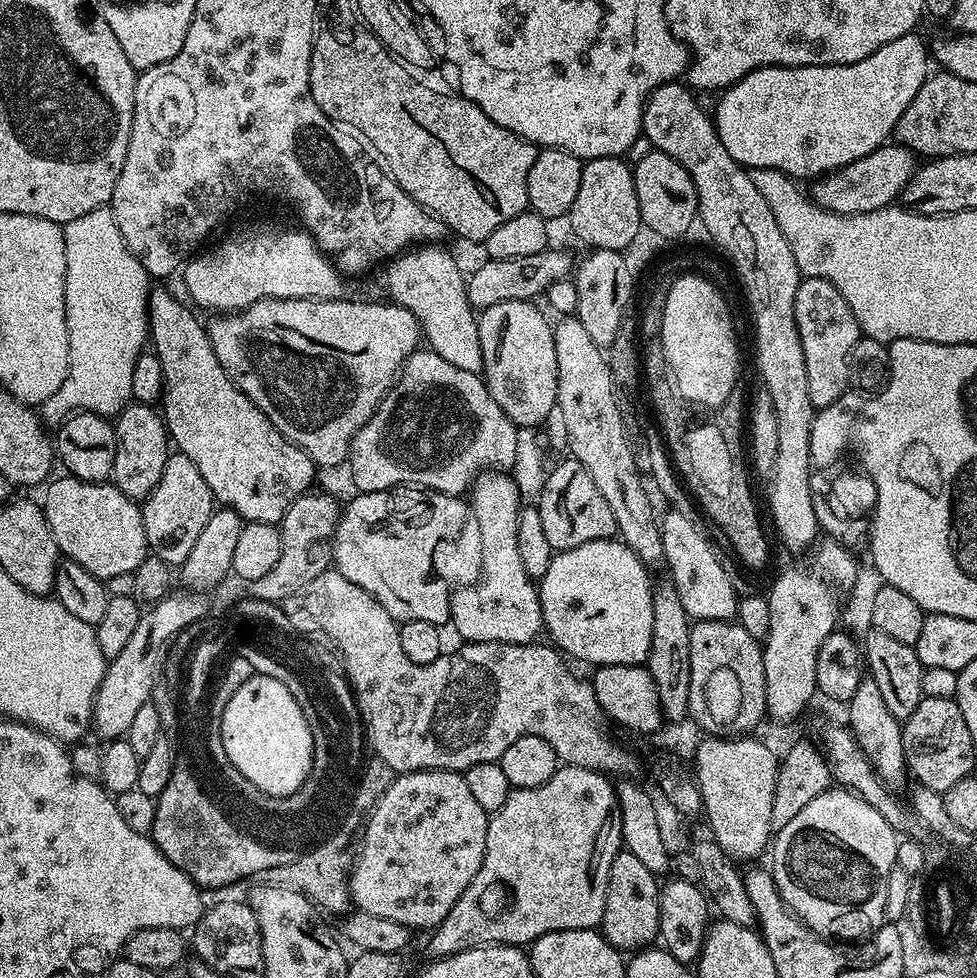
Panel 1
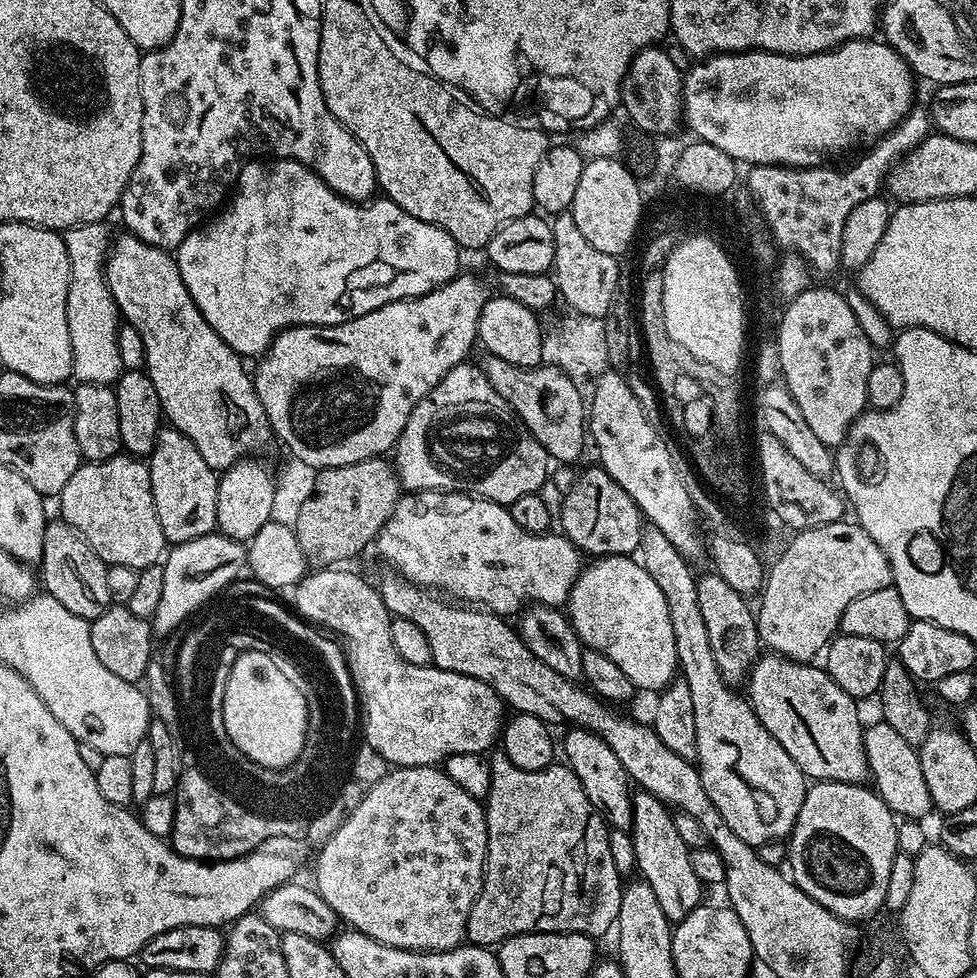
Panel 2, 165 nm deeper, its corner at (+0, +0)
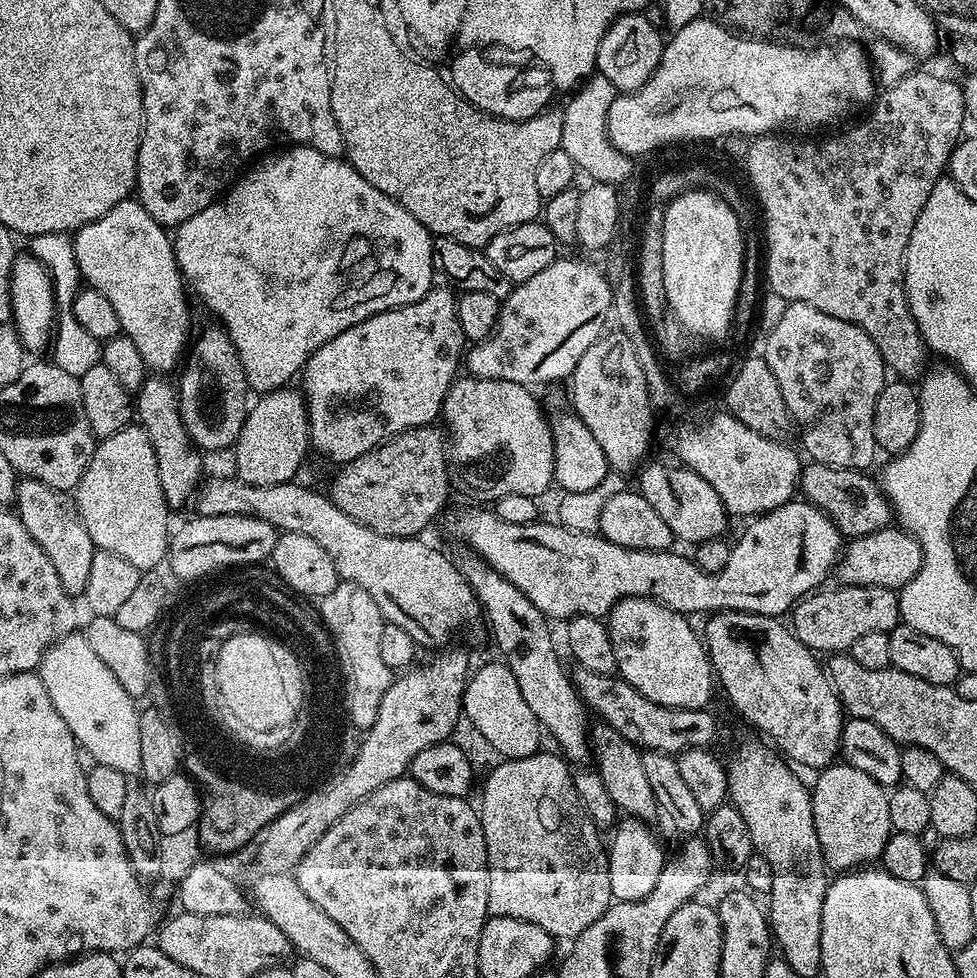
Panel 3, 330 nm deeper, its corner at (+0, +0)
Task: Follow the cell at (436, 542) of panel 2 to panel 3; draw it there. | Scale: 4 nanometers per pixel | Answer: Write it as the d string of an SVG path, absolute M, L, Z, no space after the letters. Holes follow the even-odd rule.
M793 498L787 504L765 512L763 516L755 517L752 524L740 536L740 541L732 544L730 562L722 566L722 570L714 573L702 570L695 559L679 556L676 550L662 552L647 552L634 550L626 546L618 546L606 537L591 532L571 532L559 522L553 524L519 524L518 522L502 522L495 511L484 506L468 506L457 512L445 511L442 521L452 532L457 532L471 551L493 570L518 586L538 610L548 617L549 621L567 622L575 616L607 617L612 607L619 600L631 596L646 596L665 604L670 610L693 614L715 614L717 612L745 612L759 616L775 616L777 618L791 613L796 603L805 596L817 591L825 583L828 575L833 575L842 555L842 537L834 526L832 519L803 498Z

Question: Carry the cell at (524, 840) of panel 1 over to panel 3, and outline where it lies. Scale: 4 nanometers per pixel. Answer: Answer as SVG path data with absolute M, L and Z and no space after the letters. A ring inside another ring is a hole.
M541 750L526 758L501 759L500 765L484 780L484 793L480 796L478 811L486 838L486 854L488 855L488 910L492 916L509 916L510 918L525 920L534 926L542 926L542 930L546 930L554 938L560 938L560 936L575 938L582 934L582 930L586 930L586 926L594 926L594 922L598 922L598 918L602 918L602 914L614 901L610 890L605 841L604 844L600 841L601 833L592 823L592 819L588 817L588 811L584 809L578 798L576 787L572 781L573 769L570 767L569 761L563 755L557 754L555 751L552 752Z

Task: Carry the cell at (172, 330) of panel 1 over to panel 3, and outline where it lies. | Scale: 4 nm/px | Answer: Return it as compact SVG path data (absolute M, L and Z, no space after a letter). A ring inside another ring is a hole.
M129 198L118 202L102 218L77 228L72 245L83 283L98 290L114 306L121 333L138 346L149 373L175 373L193 332L189 293L172 252L172 236L146 214L139 199Z

